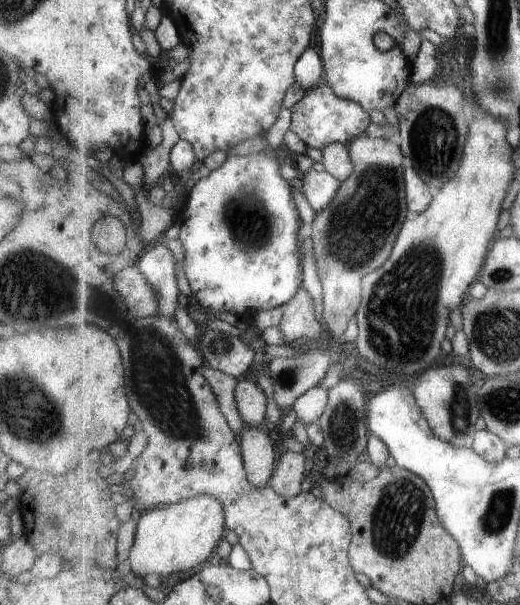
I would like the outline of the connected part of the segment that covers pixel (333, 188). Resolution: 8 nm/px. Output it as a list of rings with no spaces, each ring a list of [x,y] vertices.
[[[311,168],[301,175],[301,179],[304,194],[317,212],[327,208],[333,202],[335,194],[339,194],[339,188],[343,186],[343,182],[327,170],[319,172],[319,170]]]

